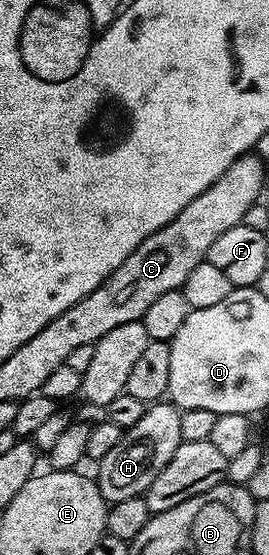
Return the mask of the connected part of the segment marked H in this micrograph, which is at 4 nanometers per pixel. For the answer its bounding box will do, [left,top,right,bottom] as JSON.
[96,403,182,503]

